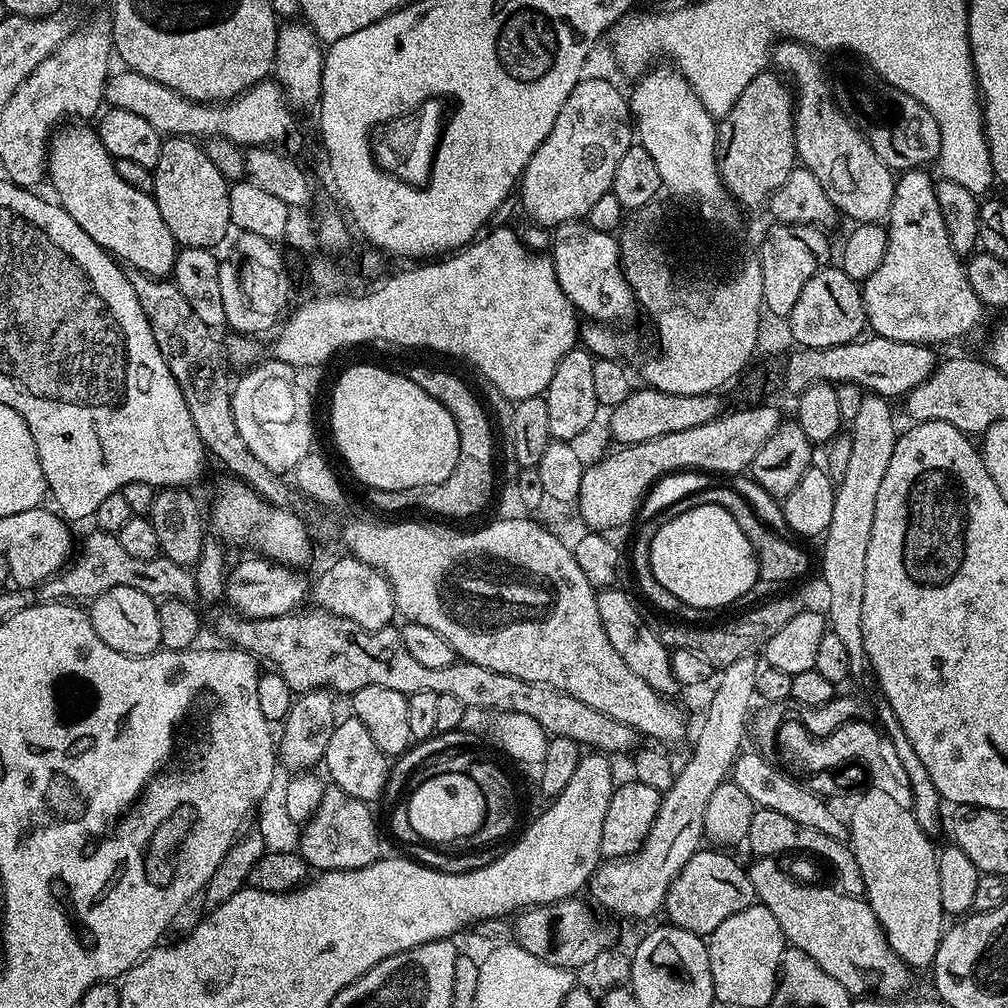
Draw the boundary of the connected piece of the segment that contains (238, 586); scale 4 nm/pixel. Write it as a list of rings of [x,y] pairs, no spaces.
[[[255,558],[240,560],[231,565],[224,584],[223,599],[233,613],[246,619],[274,618],[289,615],[301,607],[303,600],[310,596],[309,581],[304,581],[303,571],[287,564],[278,564],[275,560]]]

